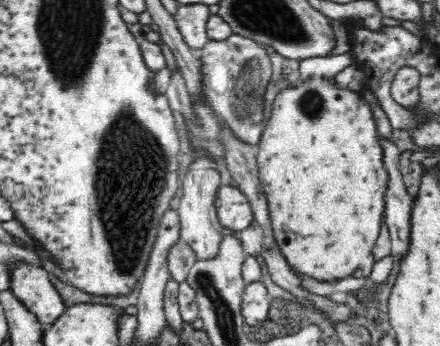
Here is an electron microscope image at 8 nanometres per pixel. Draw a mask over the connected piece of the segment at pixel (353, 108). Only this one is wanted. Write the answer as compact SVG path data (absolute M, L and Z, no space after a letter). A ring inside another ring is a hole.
M311 79L277 94L271 118L257 146L256 164L267 196L275 245L301 279L305 276L326 282L345 279L371 257L384 221L383 197L387 189L387 170L383 169L378 133L362 94L337 89L332 79Z

